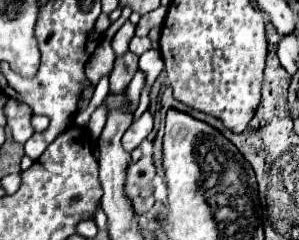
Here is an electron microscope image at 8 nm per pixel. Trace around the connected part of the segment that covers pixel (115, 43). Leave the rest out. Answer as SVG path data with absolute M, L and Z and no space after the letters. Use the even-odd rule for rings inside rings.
M130 20L124 22L124 26L116 32L116 36L112 38L112 50L116 56L122 56L124 52L128 52L128 44L132 40L132 36L135 35L135 26L130 24Z

